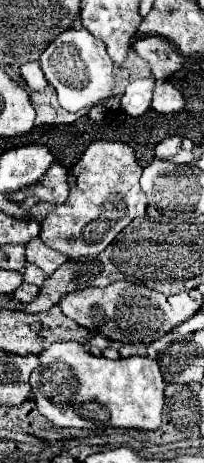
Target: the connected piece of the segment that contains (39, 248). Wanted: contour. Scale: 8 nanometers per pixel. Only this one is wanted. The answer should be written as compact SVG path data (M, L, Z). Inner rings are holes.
M36 237L36 241L30 241L26 245L26 259L30 263L36 263L48 277L66 261L66 257L62 253L56 253L48 245L44 245L38 237Z

